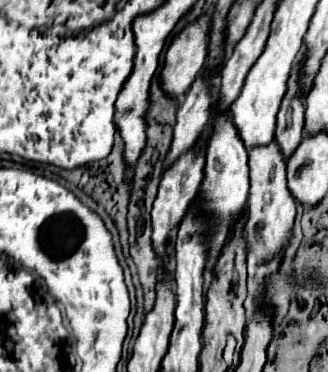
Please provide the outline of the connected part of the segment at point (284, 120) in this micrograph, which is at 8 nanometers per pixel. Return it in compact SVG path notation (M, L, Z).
M292 70L290 80L288 80L288 94L284 96L284 102L280 106L280 114L278 114L278 124L276 124L276 144L284 156L284 160L288 160L300 140L302 140L302 132L304 132L304 102L300 102L300 94L296 94L296 72Z

